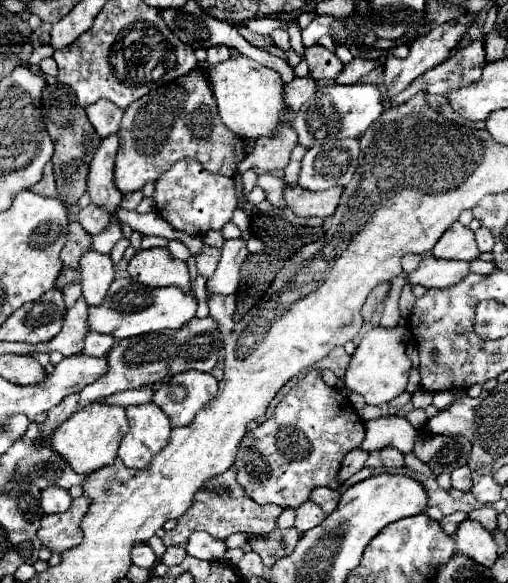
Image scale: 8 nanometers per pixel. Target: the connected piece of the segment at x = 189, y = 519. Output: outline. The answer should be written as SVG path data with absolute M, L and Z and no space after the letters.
M228 468L208 484L204 484L202 490L196 492L194 504L176 520L176 528L172 532L166 532L162 538L166 546L186 546L192 530L204 530L212 534L214 538L228 538L234 532L246 532L246 534L268 534L276 528L276 520L280 516L282 508L274 504L260 506L256 504L244 488L236 482L236 468Z

